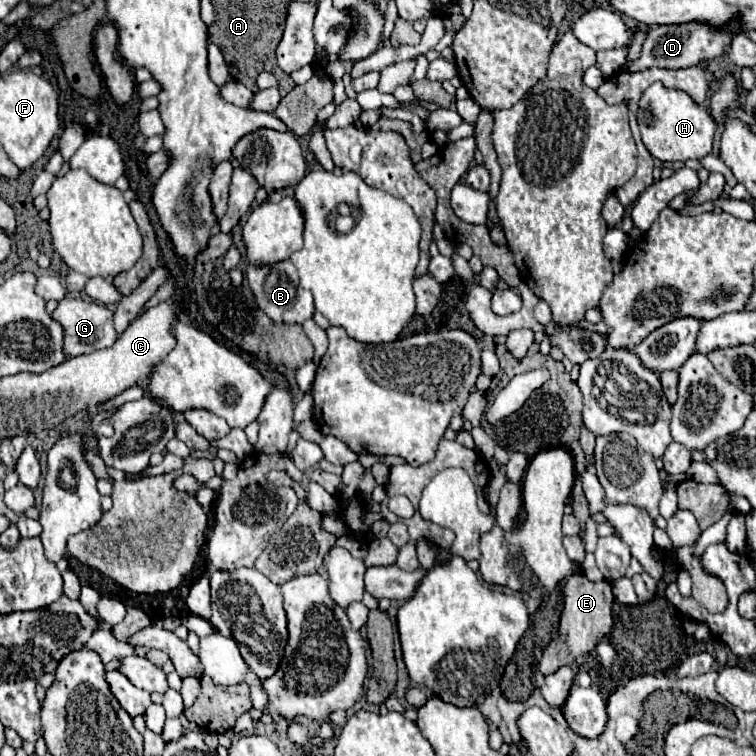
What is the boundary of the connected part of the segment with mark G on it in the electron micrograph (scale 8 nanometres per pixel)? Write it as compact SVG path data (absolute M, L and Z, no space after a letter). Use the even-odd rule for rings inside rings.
M76 296L62 298L56 306L56 310L52 312L52 318L64 328L64 354L68 358L108 348L118 338L114 324L112 324L112 310L108 310L106 306L94 304L94 302L86 302Z

